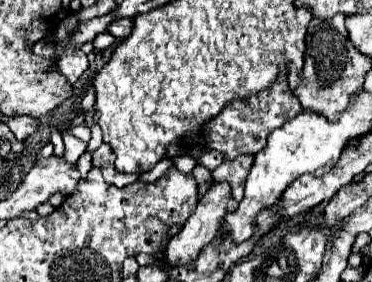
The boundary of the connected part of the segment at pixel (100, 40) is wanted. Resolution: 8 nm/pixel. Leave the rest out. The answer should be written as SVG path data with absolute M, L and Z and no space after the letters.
M108 32L99 34L92 41L95 50L104 50L104 49L107 49L113 43L115 44L116 42L117 42L117 38L115 38L114 36L112 36Z

